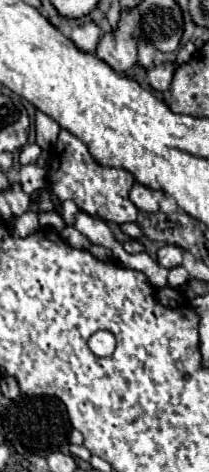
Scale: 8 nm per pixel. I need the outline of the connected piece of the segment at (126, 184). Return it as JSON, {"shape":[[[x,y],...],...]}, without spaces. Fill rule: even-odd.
{"shape":[[[61,129],[57,145],[49,157],[49,187],[51,191],[61,199],[71,199],[77,203],[77,207],[87,215],[97,215],[103,221],[113,223],[135,223],[137,221],[137,207],[129,201],[129,189],[135,183],[133,175],[125,169],[105,167],[99,165],[91,153],[87,151],[87,145],[73,137],[69,131]]]}

